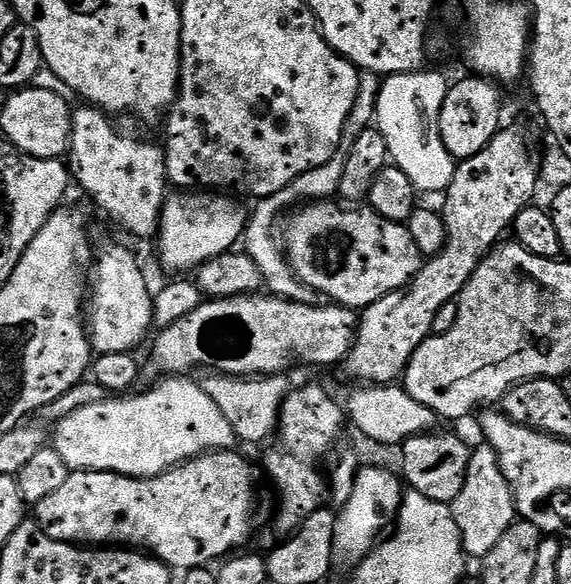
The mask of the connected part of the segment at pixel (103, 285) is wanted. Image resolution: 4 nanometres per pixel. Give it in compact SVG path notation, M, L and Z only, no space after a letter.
M106 245L102 250L97 250L96 260L93 262L92 270L94 269L94 285L92 281L92 288L88 293L88 336L90 343L95 354L107 353L108 355L116 355L117 353L134 353L137 350L137 345L145 339L146 336L151 336L150 329L155 328L154 324L154 293L150 285L146 282L146 277L142 274L142 269L138 266L138 261L125 249L122 245Z

